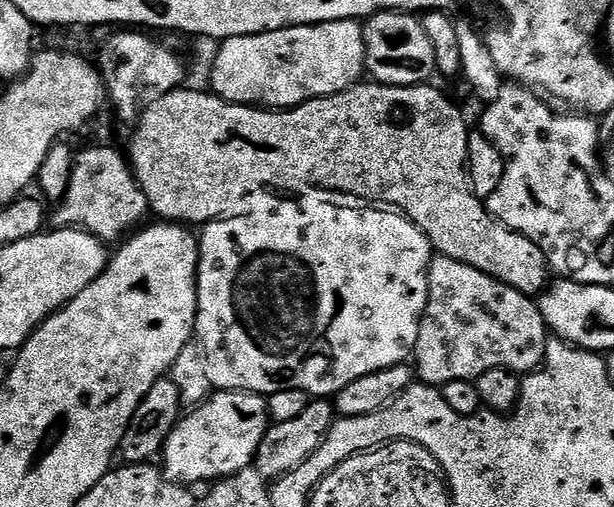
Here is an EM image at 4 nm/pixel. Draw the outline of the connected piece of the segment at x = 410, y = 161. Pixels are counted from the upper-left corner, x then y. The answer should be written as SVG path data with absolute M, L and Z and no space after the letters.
M374 80L364 81L362 84L356 84L351 87L351 89L345 91L344 94L330 94L328 98L315 98L311 102L304 102L302 106L293 106L285 110L272 110L270 108L256 108L254 106L238 106L236 102L227 102L224 98L220 98L218 94L214 92L208 92L206 89L203 90L187 90L188 88L180 88L177 90L171 90L168 94L161 94L157 97L154 97L154 100L151 104L150 102L142 109L139 125L141 124L141 129L137 132L137 138L131 144L131 154L129 150L129 161L131 164L131 169L135 171L135 179L139 182L140 188L145 192L147 197L148 204L151 205L152 211L158 215L160 219L174 222L176 224L192 224L191 222L199 222L198 224L206 224L209 222L215 221L217 218L226 218L238 211L240 209L239 201L242 198L247 198L250 194L255 194L258 190L263 190L266 186L272 186L275 189L275 192L295 192L300 188L322 188L328 192L336 192L335 190L340 190L343 194L352 194L352 199L362 200L367 204L386 204L388 207L394 208L407 215L424 234L427 235L427 239L431 242L431 249L436 255L452 258L457 260L461 264L469 264L473 268L477 268L481 272L485 272L489 276L493 276L497 280L501 280L505 284L509 284L513 288L520 290L522 294L528 296L538 296L543 293L545 287L548 285L549 277L549 267L547 265L547 257L541 252L541 248L537 248L537 244L533 244L533 240L529 240L525 236L521 236L516 232L516 230L510 230L504 222L496 222L494 218L491 217L491 213L487 210L487 203L482 198L478 198L477 195L473 192L471 187L471 180L467 173L467 136L469 133L469 127L467 127L467 122L463 119L463 114L442 94L439 90L434 90L434 85L424 84L422 86L382 86L379 82Z

